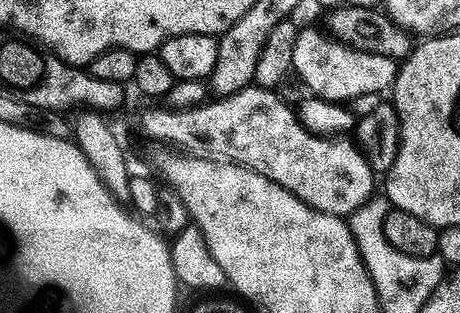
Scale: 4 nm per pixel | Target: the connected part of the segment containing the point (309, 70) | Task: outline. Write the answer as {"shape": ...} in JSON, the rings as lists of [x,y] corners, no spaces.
{"shape":[[[300,29],[293,44],[291,69],[294,76],[308,86],[310,93],[325,101],[340,104],[348,103],[349,98],[363,98],[366,94],[379,94],[390,91],[395,85],[396,59],[389,56],[377,56],[373,52],[354,50],[328,36],[322,29]]]}

